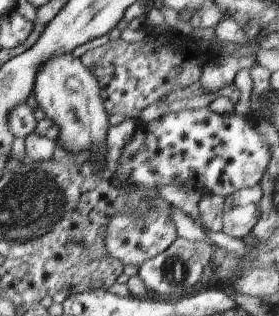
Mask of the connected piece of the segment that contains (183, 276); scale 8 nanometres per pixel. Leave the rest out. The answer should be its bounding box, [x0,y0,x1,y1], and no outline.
[137,237,212,296]

